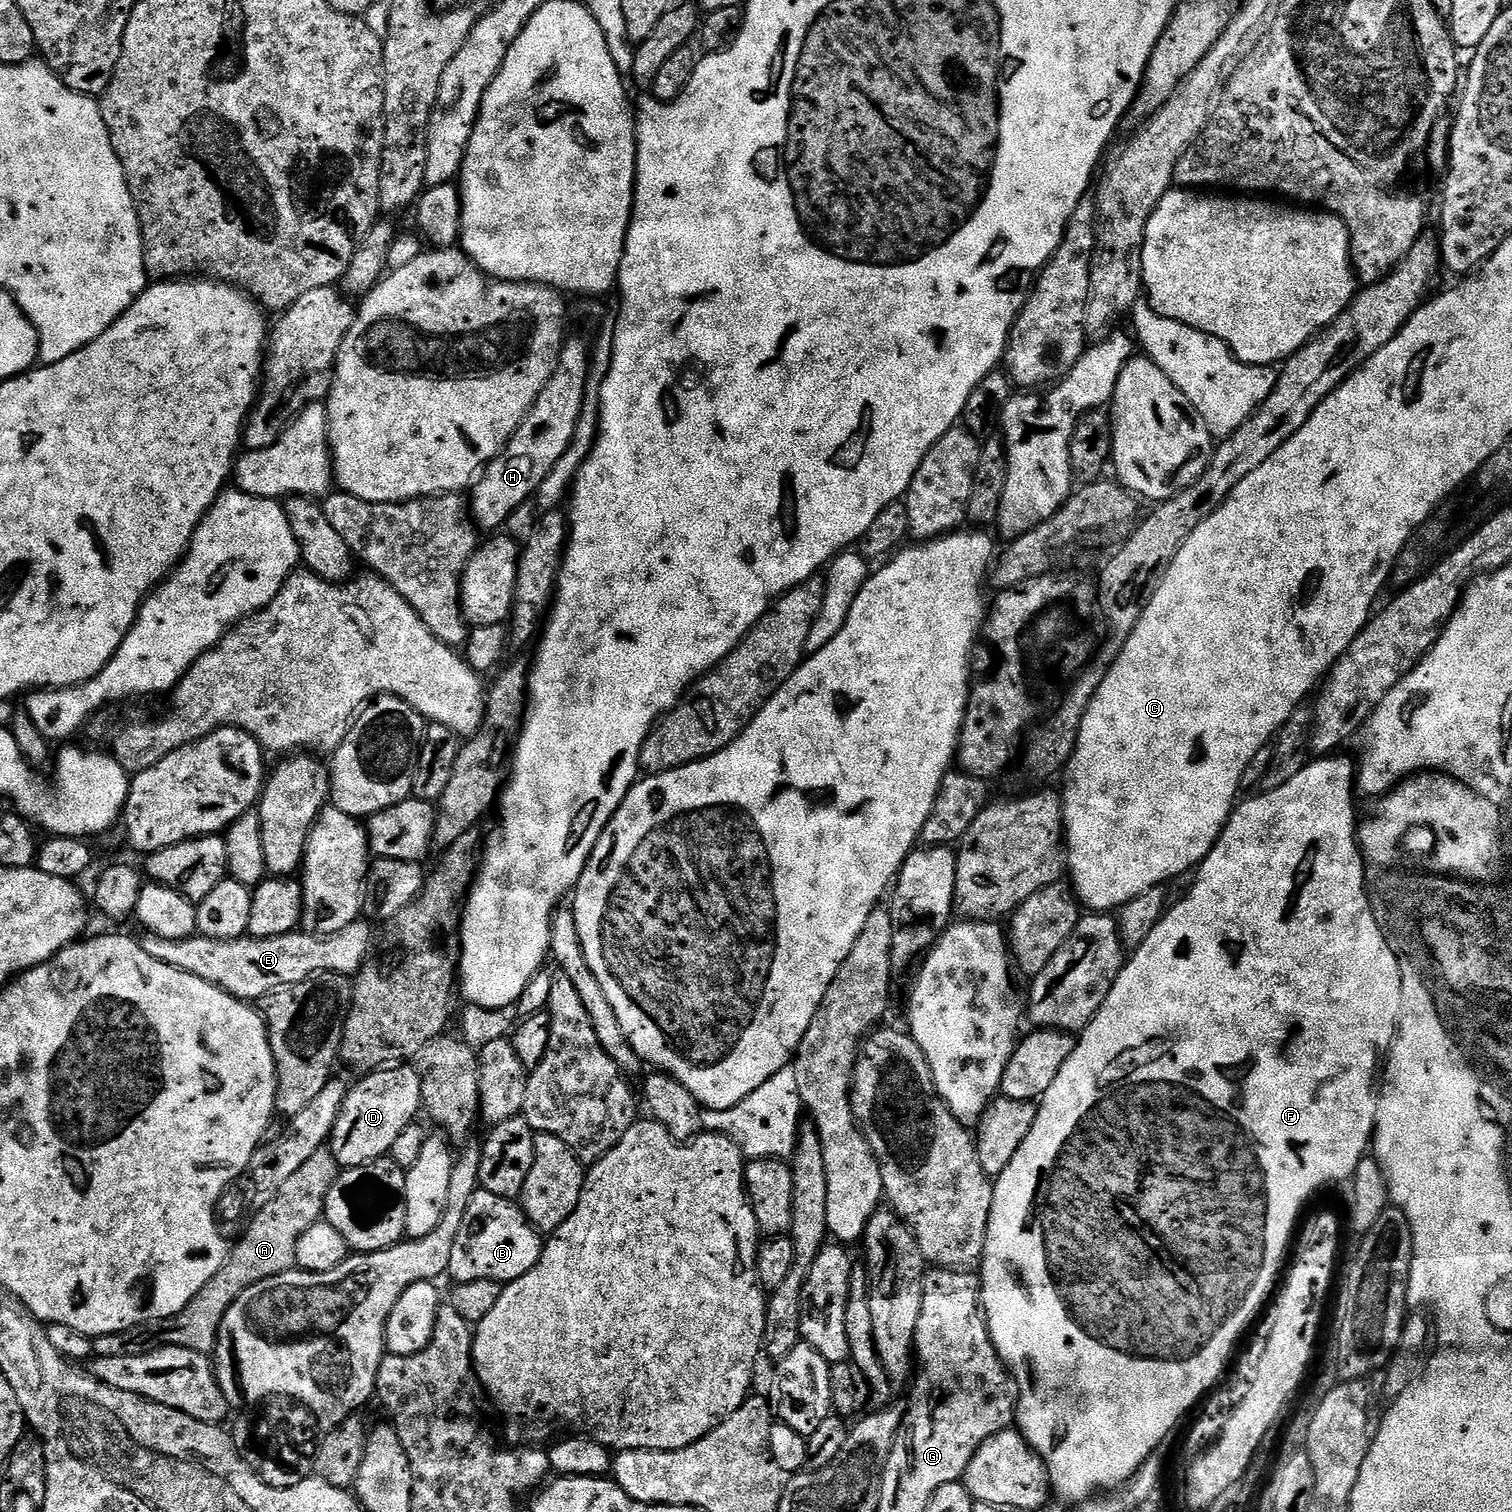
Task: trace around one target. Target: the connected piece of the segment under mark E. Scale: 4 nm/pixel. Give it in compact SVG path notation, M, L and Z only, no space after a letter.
M361 918L329 936L307 930L287 932L274 938L254 938L245 934L236 940L206 938L199 934L181 940L148 936L143 946L150 958L158 958L158 962L166 962L166 966L174 966L174 970L194 974L194 978L202 978L202 982L210 982L239 1000L260 1002L280 988L289 988L321 972L355 977L374 952L371 927L367 919Z

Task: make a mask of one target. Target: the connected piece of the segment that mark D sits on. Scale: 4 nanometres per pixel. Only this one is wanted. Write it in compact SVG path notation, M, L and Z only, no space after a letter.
M385 1066L375 1072L361 1075L359 1077L361 1080L349 1087L346 1098L342 1102L342 1110L338 1114L338 1122L334 1122L332 1135L328 1137L327 1143L341 1169L357 1168L375 1160L385 1159L391 1153L398 1134L402 1134L406 1126L414 1123L417 1119L416 1115L421 1115L421 1073L415 1067L413 1068L412 1066Z

